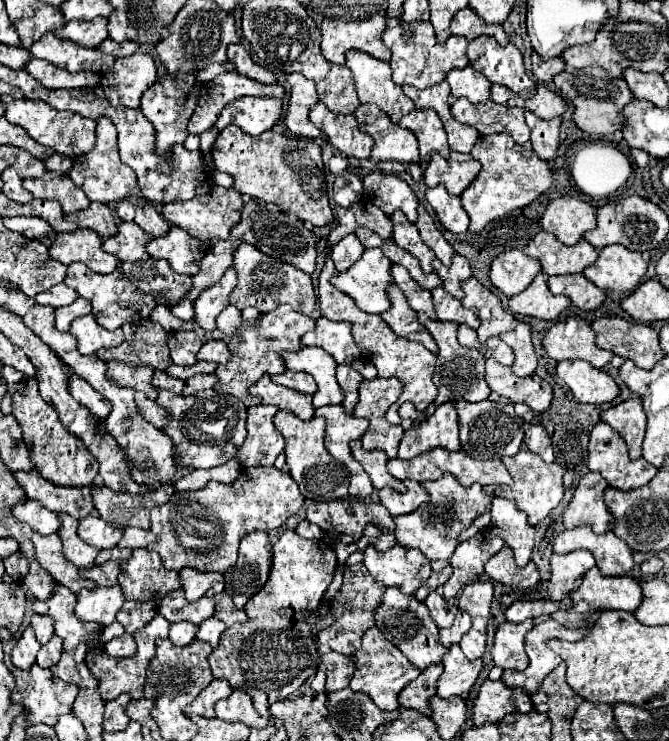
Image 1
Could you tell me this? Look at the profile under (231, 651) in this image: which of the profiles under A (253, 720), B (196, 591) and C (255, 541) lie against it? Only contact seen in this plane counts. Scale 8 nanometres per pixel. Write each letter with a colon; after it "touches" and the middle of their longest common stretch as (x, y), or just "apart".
A: touches (252, 702)
B: apart
C: touches (266, 580)

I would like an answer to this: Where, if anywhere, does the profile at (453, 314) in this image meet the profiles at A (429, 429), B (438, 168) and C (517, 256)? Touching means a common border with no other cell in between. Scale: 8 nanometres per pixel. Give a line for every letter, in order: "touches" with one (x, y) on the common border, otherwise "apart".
A: apart
B: apart
C: apart

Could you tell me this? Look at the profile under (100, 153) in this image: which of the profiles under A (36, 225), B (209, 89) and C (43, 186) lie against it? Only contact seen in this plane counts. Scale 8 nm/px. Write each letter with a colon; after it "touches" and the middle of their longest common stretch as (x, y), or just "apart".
A: apart
B: apart
C: touches (78, 187)

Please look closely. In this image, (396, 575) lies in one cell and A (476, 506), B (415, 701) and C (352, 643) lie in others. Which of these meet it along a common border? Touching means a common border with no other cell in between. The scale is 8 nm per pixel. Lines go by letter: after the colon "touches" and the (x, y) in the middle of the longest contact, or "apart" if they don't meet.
A: touches (418, 549)
B: apart
C: touches (372, 575)

